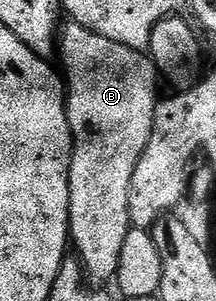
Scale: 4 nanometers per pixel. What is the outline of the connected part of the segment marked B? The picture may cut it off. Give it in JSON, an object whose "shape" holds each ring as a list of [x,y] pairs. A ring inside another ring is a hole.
{"shape":[[[76,21],[63,25],[60,30],[60,54],[62,50],[61,73],[64,75],[66,83],[66,111],[68,112],[68,124],[70,125],[70,135],[74,137],[74,154],[70,157],[70,242],[78,251],[76,257],[86,271],[86,277],[91,283],[106,284],[115,277],[120,264],[120,252],[124,249],[124,236],[132,229],[130,217],[128,216],[128,196],[132,188],[132,176],[136,172],[136,164],[140,164],[140,156],[144,156],[144,148],[148,148],[148,140],[152,136],[152,124],[156,116],[156,108],[160,101],[158,94],[158,82],[160,75],[157,66],[143,51],[133,50],[124,44],[116,44],[116,40],[108,40],[108,36],[100,36],[88,28],[84,28]]]}

